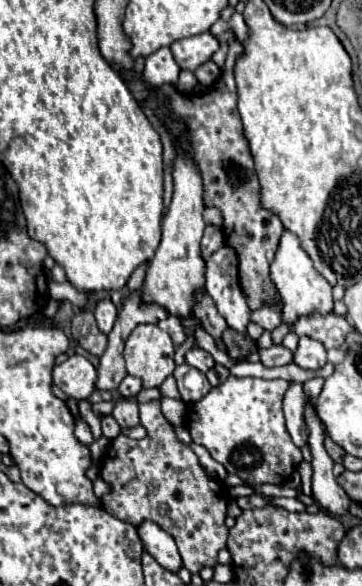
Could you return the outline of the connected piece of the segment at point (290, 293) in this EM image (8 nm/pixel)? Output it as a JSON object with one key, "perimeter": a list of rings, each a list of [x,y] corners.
{"perimeter":[[[284,232],[282,240],[280,240],[280,248],[276,252],[276,258],[270,266],[270,278],[276,284],[280,298],[284,302],[282,306],[282,322],[292,326],[296,324],[296,320],[300,316],[308,316],[308,314],[330,314],[332,312],[332,286],[326,282],[324,276],[320,276],[314,266],[310,256],[302,250],[298,238],[292,232]]]}

